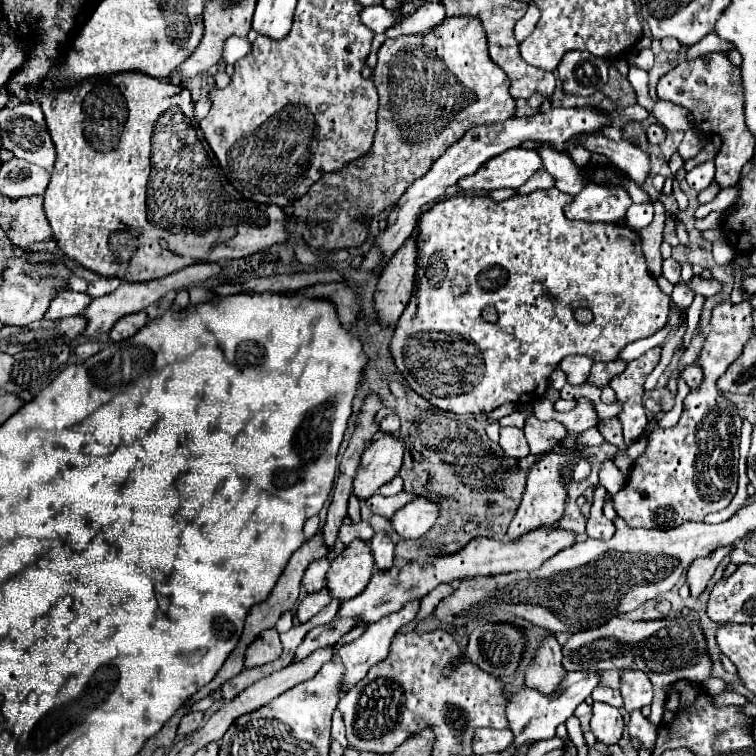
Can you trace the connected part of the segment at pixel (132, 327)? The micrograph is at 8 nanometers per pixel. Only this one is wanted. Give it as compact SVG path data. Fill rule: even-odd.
M139 311L139 313L133 313L133 315L127 315L127 317L119 319L113 325L109 335L111 335L113 341L123 341L123 339L129 339L133 333L137 333L145 323L147 323L147 313Z

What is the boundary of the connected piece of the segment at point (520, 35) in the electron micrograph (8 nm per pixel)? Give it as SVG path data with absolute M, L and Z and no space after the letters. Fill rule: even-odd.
M521 19L521 21L515 25L515 39L521 43L521 41L533 31L533 27L535 27L535 21L531 23L531 21L527 21L527 19Z

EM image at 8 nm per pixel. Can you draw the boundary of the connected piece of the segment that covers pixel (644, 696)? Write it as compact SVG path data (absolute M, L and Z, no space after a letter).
M623 669L621 671L621 697L625 701L627 711L651 705L653 683L647 677L647 673L639 669Z

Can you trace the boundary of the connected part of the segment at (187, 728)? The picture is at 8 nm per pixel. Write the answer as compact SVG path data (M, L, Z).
M191 711L191 713L187 713L187 715L183 717L177 733L179 733L179 735L189 735L189 733L193 733L195 729L199 729L201 723L203 723L203 711Z

